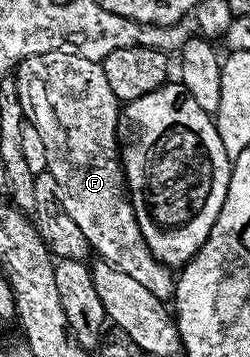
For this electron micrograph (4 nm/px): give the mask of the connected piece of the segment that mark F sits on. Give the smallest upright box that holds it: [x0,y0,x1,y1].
[16,50,175,300]

